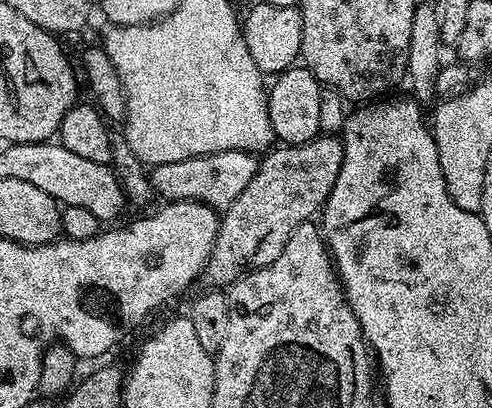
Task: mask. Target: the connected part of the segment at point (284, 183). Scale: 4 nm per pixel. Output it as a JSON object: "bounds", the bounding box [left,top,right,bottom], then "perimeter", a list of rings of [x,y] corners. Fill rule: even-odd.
{"bounds":[203,135,344,287],"perimeter":[[[321,135],[301,145],[281,144],[273,148],[257,164],[254,179],[250,179],[248,186],[242,190],[242,195],[238,195],[238,199],[234,199],[234,203],[230,203],[230,207],[223,210],[220,230],[203,271],[203,276],[208,277],[207,284],[212,287],[228,287],[233,281],[240,280],[243,274],[274,263],[274,259],[282,255],[282,247],[290,243],[290,235],[294,235],[298,226],[311,222],[315,218],[312,216],[315,213],[317,216],[323,210],[324,203],[342,171],[343,162],[344,143],[336,135]]]}

